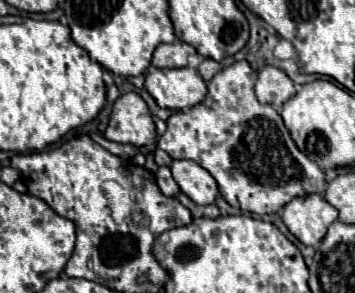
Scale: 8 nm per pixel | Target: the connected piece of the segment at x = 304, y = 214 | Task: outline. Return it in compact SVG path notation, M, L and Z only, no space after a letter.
M319 194L293 198L283 210L283 222L289 232L305 246L317 246L331 222L337 220L337 210Z

